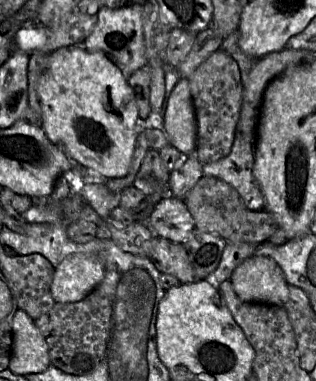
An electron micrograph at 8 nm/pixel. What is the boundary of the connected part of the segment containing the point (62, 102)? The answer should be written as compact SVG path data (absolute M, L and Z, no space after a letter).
M83 45L51 52L39 80L38 94L47 137L61 145L73 162L106 179L128 173L140 117L132 88L110 57L102 51L88 51Z

